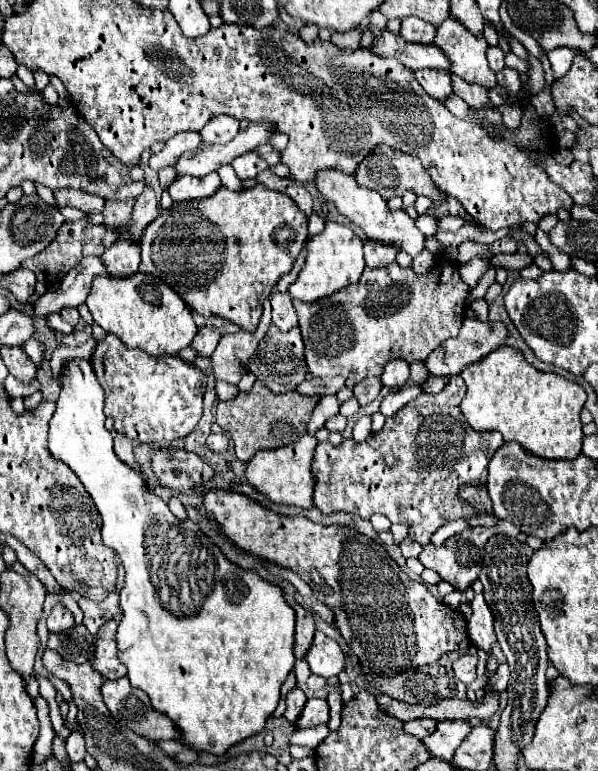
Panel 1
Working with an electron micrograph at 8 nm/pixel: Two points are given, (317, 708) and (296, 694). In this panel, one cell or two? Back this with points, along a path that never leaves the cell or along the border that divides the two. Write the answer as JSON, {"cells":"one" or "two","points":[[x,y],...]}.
{"cells":"two","points":[[295,726],[297,724],[297,721],[299,720],[299,717],[301,716],[301,713],[303,712],[305,703],[308,701],[308,699]]}

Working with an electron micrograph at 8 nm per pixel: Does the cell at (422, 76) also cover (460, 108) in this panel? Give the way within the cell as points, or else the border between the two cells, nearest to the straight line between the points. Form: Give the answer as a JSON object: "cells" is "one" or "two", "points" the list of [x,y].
{"cells":"two","points":[[443,102],[446,101],[448,98],[452,98],[454,94]]}

